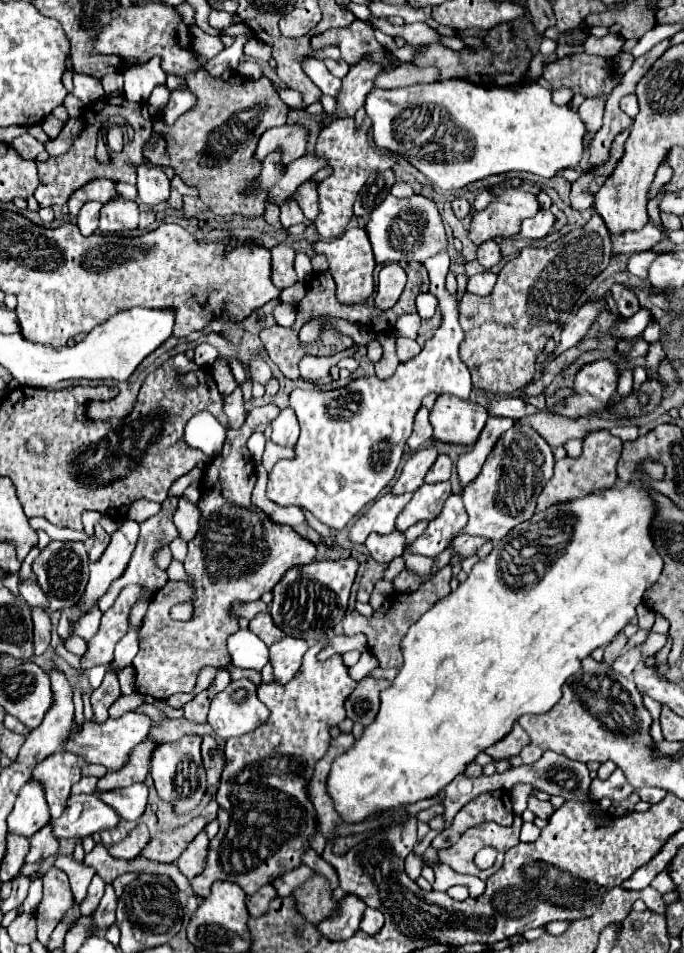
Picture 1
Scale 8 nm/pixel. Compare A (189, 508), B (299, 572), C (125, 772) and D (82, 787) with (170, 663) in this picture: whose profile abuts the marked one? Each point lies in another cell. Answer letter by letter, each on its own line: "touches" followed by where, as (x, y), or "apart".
A: touches (199, 522)
B: touches (291, 568)
C: apart
D: apart

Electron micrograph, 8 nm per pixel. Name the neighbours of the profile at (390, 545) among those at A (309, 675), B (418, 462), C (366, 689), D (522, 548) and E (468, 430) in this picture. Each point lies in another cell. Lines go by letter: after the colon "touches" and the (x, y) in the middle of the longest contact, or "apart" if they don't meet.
A: apart
B: apart
C: apart
D: apart
E: apart

